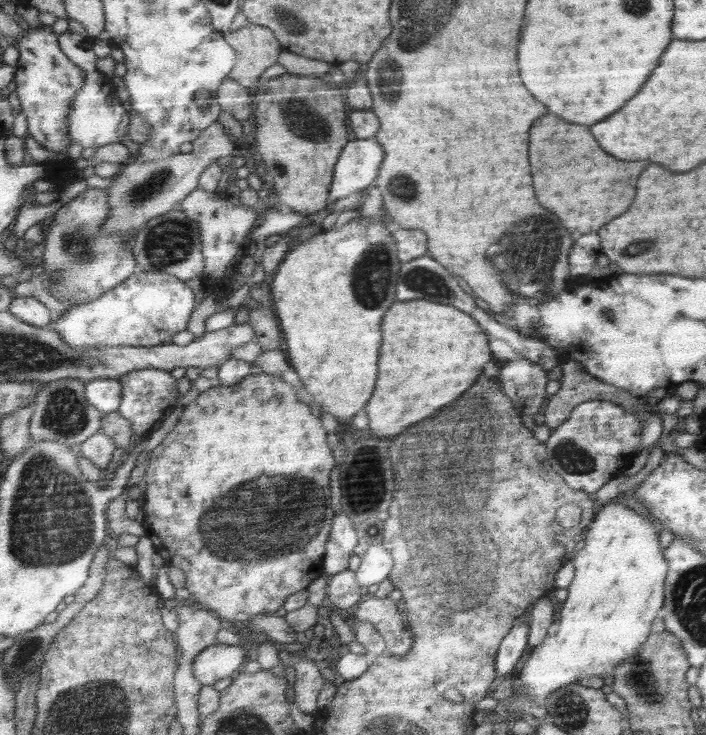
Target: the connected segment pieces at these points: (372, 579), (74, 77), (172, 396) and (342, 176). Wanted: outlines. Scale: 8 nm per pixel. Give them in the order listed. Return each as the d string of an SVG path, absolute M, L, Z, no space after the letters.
M381 543L368 548L366 554L361 556L361 564L355 575L360 586L369 587L382 582L384 578L389 578L392 569L393 556L383 548Z
M52 26L30 27L25 37L16 43L21 54L15 78L16 92L21 100L22 112L29 120L29 134L44 148L64 152L73 144L70 115L87 75L64 53L60 35L54 32Z
M144 368L128 372L118 379L122 387L122 400L120 412L125 420L131 422L133 443L140 443L150 436L161 426L178 406L177 379L170 371L159 368Z
M375 137L353 139L340 153L335 168L335 180L331 186L330 199L333 203L354 193L364 192L374 180L386 156L381 143Z

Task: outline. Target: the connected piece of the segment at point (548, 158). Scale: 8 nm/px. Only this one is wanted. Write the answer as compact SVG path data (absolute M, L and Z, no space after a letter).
M546 114L540 118L540 122L536 122L536 126L532 126L532 170L536 170L536 194L540 194L540 202L544 202L548 210L564 218L564 226L568 226L576 238L600 230L606 222L614 220L630 208L636 192L636 180L648 164L650 160L624 162L606 154L588 132L588 126L570 124L556 114Z

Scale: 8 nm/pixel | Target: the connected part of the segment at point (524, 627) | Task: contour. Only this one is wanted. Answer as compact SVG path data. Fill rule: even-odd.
M529 615L526 616L516 626L513 626L506 637L503 638L499 646L498 666L495 666L496 676L510 674L514 670L514 665L526 650L529 633Z

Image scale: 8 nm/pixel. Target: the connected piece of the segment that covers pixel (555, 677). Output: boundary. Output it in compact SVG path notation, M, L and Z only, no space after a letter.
M615 500L609 501L601 508L598 516L592 521L592 524L588 527L583 539L586 541L586 546L580 550L580 554L576 554L572 560L572 564L575 566L575 575L573 581L570 583L568 589L568 597L563 602L562 611L560 613L560 619L558 620L559 629L552 636L546 636L541 645L534 647L533 651L528 656L528 661L525 663L524 668L521 671L520 680L523 684L524 693L528 693L530 698L539 705L544 705L550 694L555 693L556 690L563 689L564 686L570 686L572 684L578 684L578 678L580 676L594 676L598 675L604 678L609 678L608 674L604 672L612 672L620 662L630 660L634 654L638 653L638 650L645 644L647 638L651 634L650 622L656 618L658 610L662 608L665 599L665 578L668 572L668 563L664 558L663 552L660 550L660 538L656 534L656 528L652 526L652 522L634 512L633 509L628 508L624 504L618 503Z

